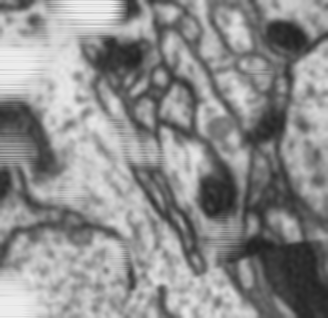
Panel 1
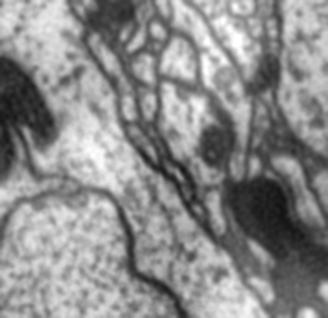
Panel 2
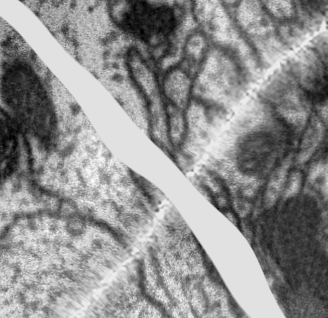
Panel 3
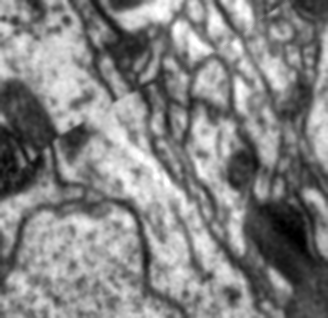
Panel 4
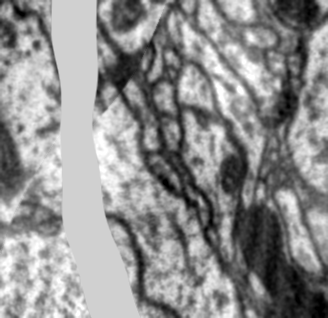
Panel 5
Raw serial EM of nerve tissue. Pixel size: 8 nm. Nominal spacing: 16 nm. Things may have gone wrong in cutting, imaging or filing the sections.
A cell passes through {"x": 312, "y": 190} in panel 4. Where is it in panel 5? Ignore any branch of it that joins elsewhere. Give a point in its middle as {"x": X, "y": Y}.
{"x": 302, "y": 250}

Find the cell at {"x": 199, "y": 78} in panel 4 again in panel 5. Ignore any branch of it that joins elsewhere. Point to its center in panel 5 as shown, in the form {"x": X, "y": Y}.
{"x": 193, "y": 90}

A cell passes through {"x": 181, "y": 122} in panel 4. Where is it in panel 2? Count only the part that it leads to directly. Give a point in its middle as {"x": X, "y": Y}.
{"x": 148, "y": 100}

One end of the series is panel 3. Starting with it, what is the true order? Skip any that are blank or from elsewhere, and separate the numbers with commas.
3, 1, 2, 5, 4

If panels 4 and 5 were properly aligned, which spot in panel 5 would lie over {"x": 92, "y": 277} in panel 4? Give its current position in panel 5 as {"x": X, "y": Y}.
{"x": 49, "y": 296}

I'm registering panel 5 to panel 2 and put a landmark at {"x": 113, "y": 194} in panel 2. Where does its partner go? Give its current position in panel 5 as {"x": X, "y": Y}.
{"x": 126, "y": 221}

